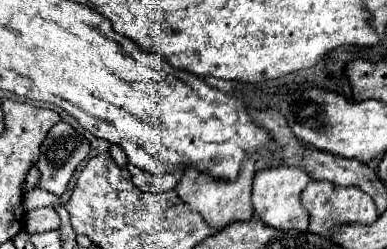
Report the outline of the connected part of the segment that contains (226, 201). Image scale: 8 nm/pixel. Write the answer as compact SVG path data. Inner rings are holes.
M247 154L247 158L243 160L243 166L239 170L237 182L219 182L217 178L207 178L207 174L199 174L199 170L185 170L183 178L179 180L179 184L175 188L175 192L193 210L197 210L205 218L205 222L209 226L221 230L231 222L249 220L251 218L251 214L253 214L253 204L251 204L253 176L255 176L255 158Z

